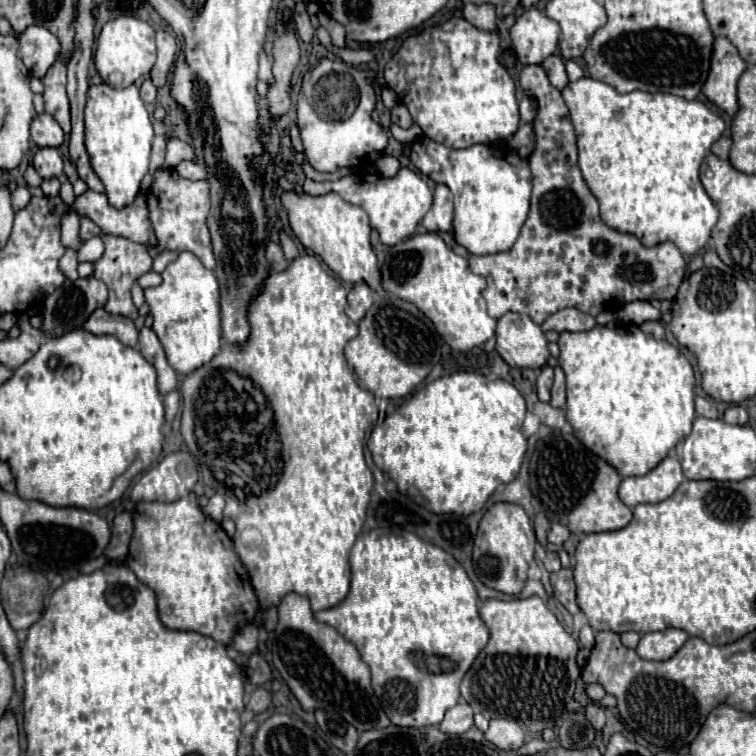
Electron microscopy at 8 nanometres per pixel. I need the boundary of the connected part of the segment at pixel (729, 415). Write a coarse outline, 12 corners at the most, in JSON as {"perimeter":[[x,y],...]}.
{"perimeter":[[734,404],[722,418],[726,424],[746,424],[748,412]]}

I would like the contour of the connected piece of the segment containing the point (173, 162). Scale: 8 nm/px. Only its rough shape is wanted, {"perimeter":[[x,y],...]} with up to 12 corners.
{"perimeter":[[168,138],[166,168],[194,158],[192,148],[180,138]]}

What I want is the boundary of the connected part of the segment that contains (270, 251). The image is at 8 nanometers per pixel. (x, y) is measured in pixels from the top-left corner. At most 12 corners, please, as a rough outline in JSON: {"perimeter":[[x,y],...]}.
{"perimeter":[[276,242],[266,244],[266,258],[274,272],[288,268],[284,252]]}

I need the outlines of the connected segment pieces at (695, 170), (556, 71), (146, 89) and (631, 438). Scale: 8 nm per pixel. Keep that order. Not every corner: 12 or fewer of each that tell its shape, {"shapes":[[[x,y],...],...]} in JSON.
{"shapes":[[[562,96],[602,220],[698,254],[718,222],[700,164],[724,120],[700,100]],[[556,54],[542,62],[558,90],[568,84],[564,60]],[[150,78],[140,86],[140,98],[144,104],[154,104],[156,86]],[[626,324],[559,335],[566,418],[621,476],[690,434],[694,370]]]}

